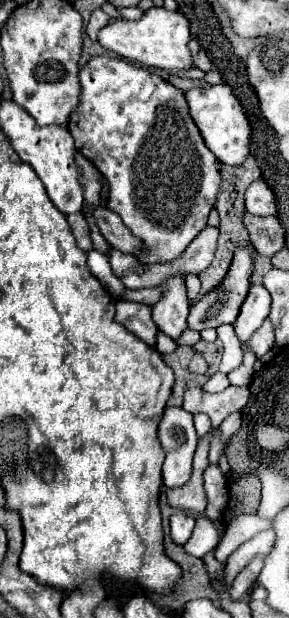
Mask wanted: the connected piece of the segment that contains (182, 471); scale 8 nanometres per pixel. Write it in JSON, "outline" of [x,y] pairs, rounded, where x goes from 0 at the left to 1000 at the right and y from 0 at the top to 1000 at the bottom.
{"outline":[[[574,657],[547,689],[547,712],[574,735],[561,757],[567,783],[581,790],[644,783],[664,767],[664,738],[685,718],[664,670],[623,657]]]}

